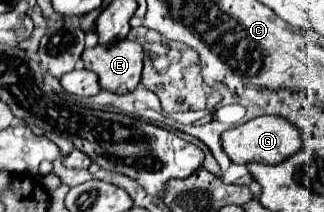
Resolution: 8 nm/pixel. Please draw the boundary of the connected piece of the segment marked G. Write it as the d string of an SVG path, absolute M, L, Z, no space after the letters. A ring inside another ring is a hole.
M262 115L262 117L256 117L256 119L242 123L240 127L224 131L222 133L222 147L232 163L276 165L276 163L282 163L284 159L288 159L290 155L294 155L302 147L302 139L300 139L300 131L292 123L288 123L286 119L274 117L274 115Z

